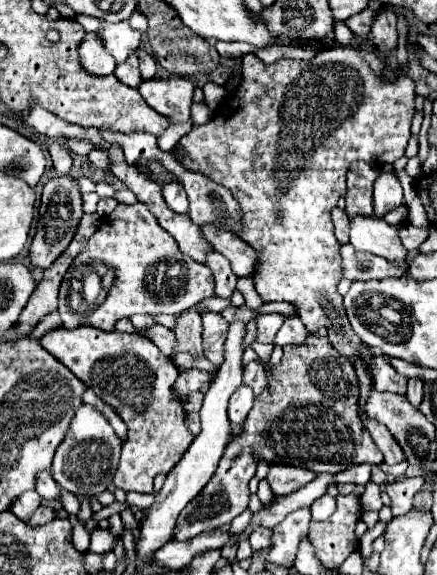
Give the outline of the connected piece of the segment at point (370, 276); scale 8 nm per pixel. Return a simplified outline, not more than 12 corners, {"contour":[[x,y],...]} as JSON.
{"contour":[[341,245],[343,277],[373,281],[403,277],[409,263]]}

